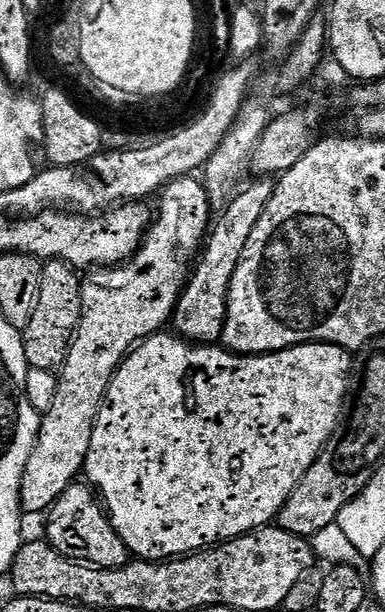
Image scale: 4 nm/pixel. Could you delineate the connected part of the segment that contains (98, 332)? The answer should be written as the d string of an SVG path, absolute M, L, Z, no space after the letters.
M194 175L182 176L173 181L172 184L166 184L163 191L158 193L157 201L159 200L159 212L157 208L157 215L154 217L153 223L147 229L147 235L143 238L143 244L139 247L138 252L131 257L125 264L112 266L109 268L101 268L98 270L91 270L82 277L81 283L83 289L81 290L81 302L83 303L83 316L79 320L79 328L75 332L75 339L71 341L71 349L67 355L67 360L63 364L61 371L58 373L59 385L57 386L57 394L53 398L53 406L49 406L49 410L42 413L39 422L39 437L33 446L33 454L29 454L29 466L25 466L25 474L21 478L21 494L19 495L19 506L24 513L27 512L43 512L46 513L54 504L61 498L61 494L65 494L65 490L69 490L71 485L80 479L81 473L87 466L87 455L89 454L89 442L93 438L93 430L95 429L95 419L103 405L105 394L109 390L109 382L115 376L115 371L118 370L123 361L131 355L131 349L136 347L140 342L148 340L153 335L162 333L163 328L168 327L169 321L174 317L175 307L183 293L183 287L190 280L193 271L193 261L200 255L201 249L213 227L213 205L211 203L211 196L207 192L206 183L202 179L196 178Z

